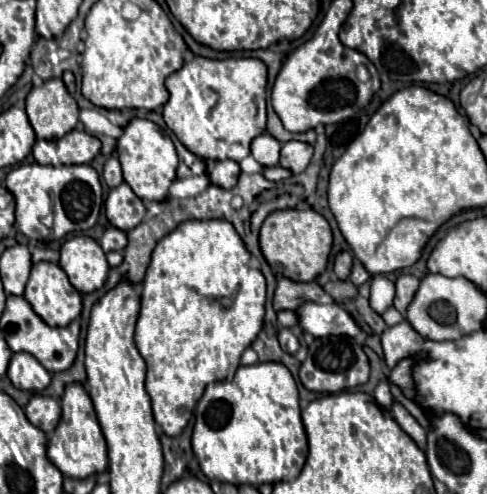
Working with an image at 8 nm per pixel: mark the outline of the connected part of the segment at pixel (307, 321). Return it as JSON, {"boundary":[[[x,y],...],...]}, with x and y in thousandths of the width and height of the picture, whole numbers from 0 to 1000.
{"boundary":[[[626,613],[610,626],[614,662],[647,682],[667,678],[717,678],[729,682],[741,674],[729,646],[704,630],[692,613]]]}

